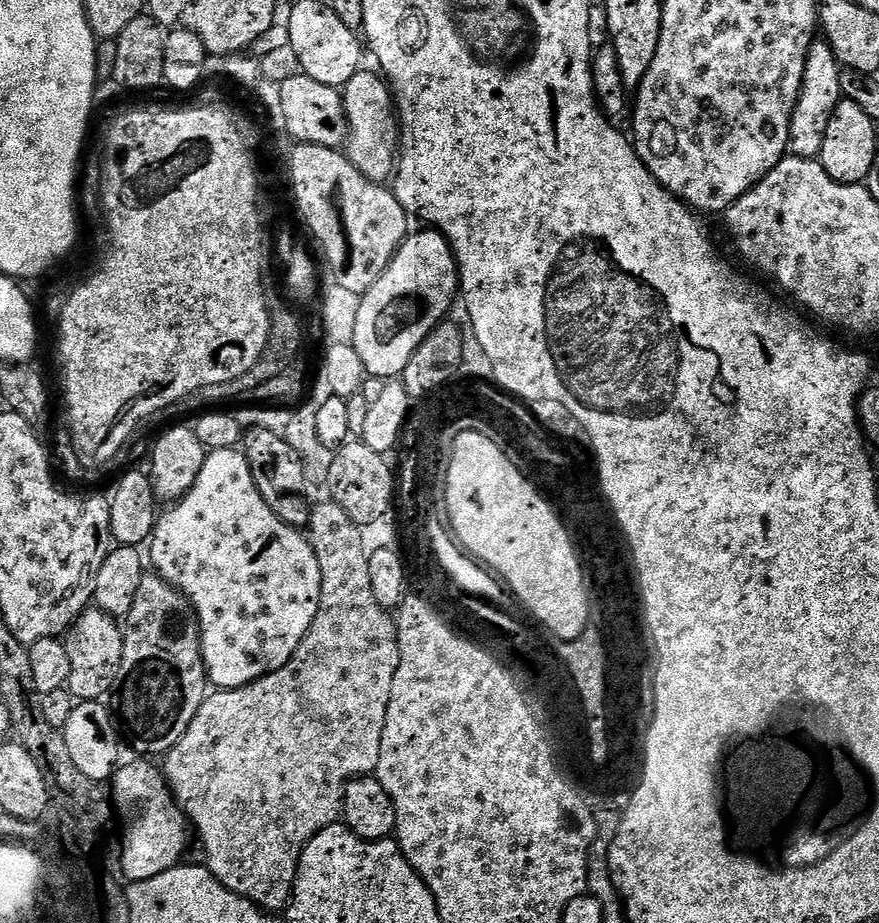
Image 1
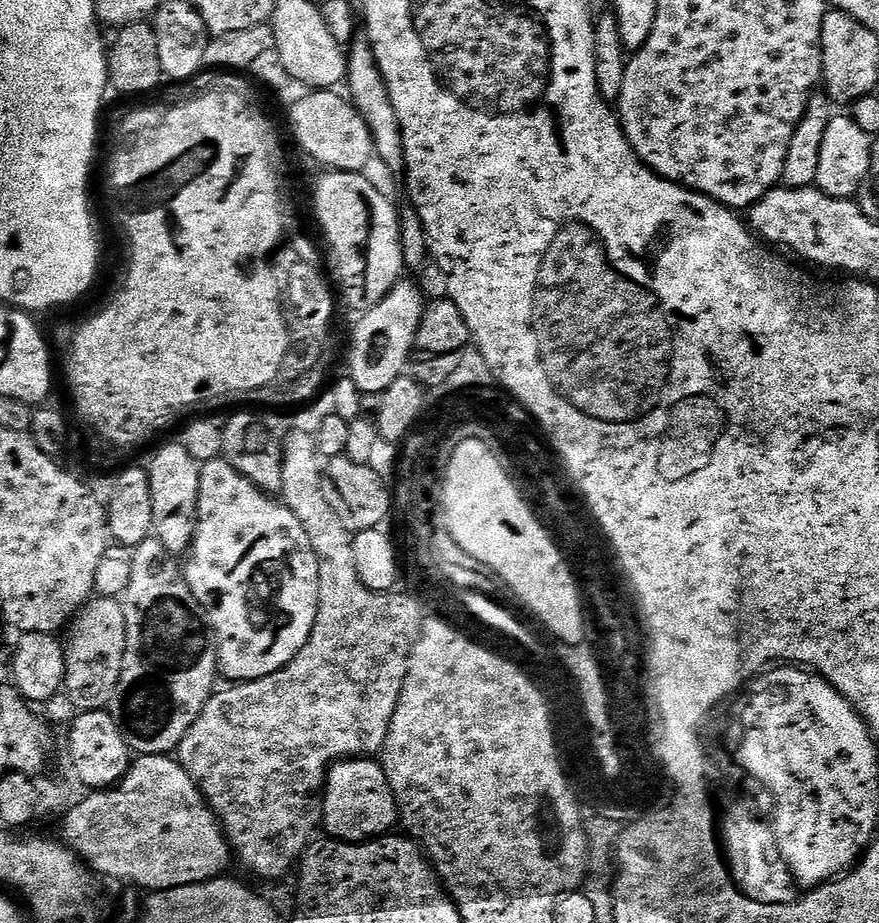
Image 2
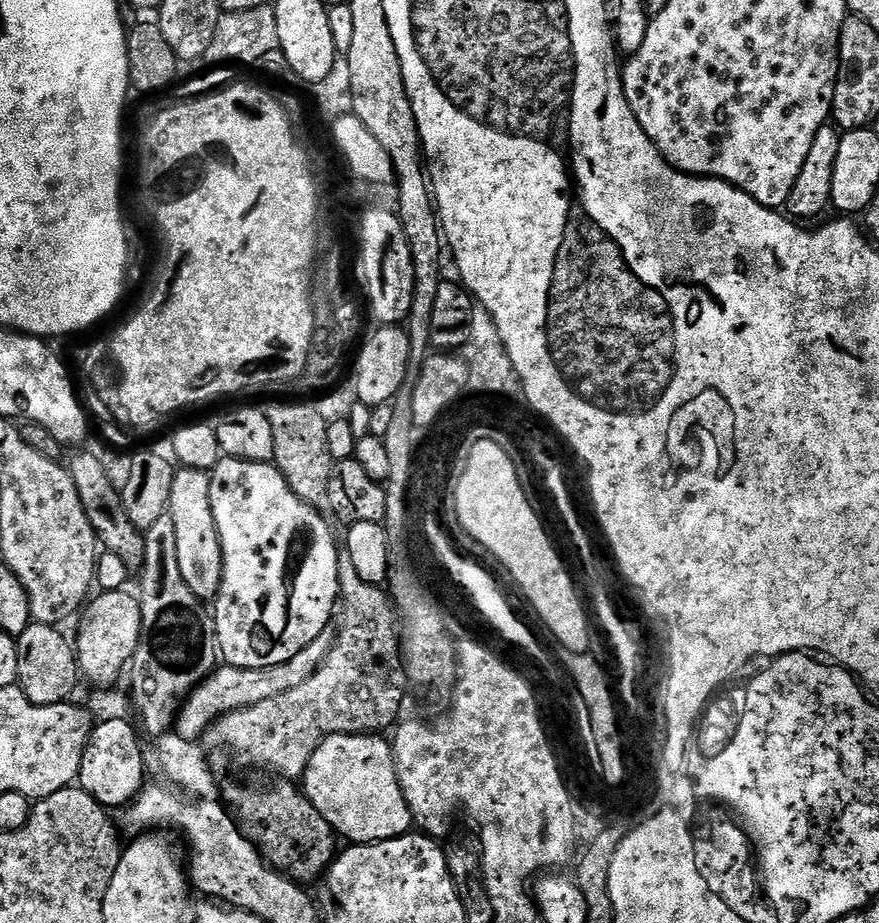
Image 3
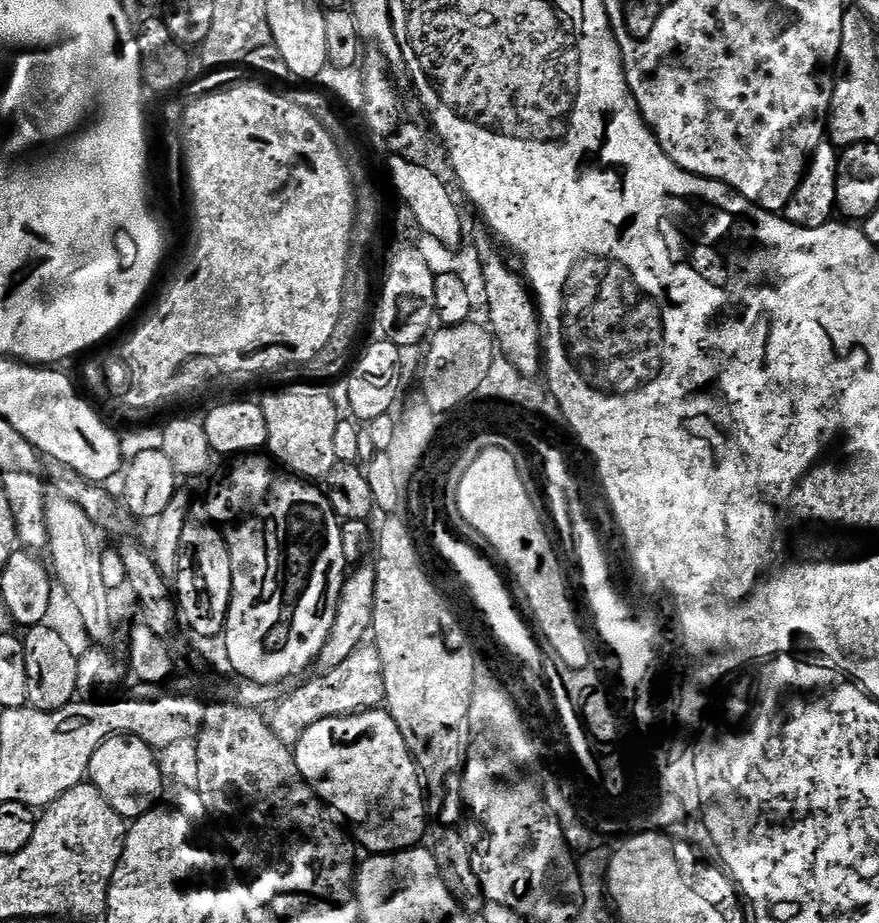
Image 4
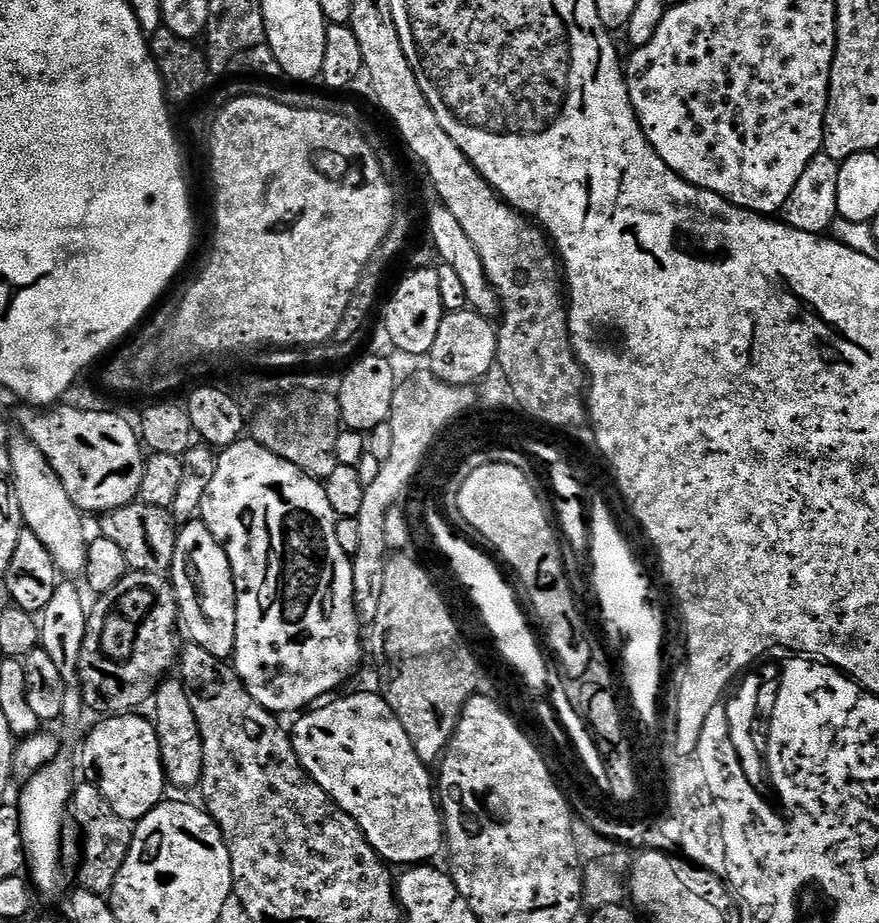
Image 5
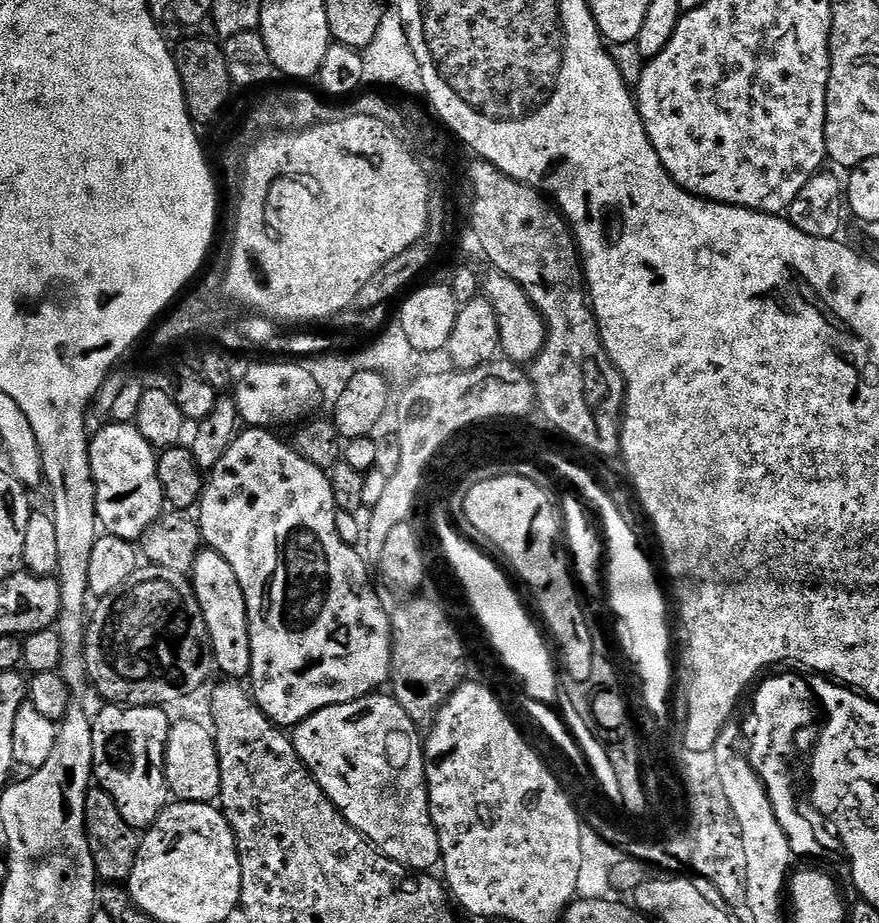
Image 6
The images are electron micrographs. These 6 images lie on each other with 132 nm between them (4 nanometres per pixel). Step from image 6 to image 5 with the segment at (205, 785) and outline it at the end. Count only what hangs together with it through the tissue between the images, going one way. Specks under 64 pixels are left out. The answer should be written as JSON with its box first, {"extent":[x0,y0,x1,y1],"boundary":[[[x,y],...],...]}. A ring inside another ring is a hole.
{"extent":[154,678,204,788],"boundary":[[[168,678],[156,689],[154,705],[156,716],[154,723],[160,739],[160,757],[164,763],[164,774],[169,785],[176,788],[193,788],[199,785],[204,766],[202,750],[202,734],[198,730],[198,722],[194,718],[194,710],[190,707],[190,698],[184,689],[184,682],[179,678]]]}

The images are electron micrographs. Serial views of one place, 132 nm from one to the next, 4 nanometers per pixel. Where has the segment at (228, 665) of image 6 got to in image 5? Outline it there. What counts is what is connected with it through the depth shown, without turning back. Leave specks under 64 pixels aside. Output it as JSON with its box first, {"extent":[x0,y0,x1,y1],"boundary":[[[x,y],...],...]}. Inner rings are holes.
{"extent":[170,518,238,660],"boundary":[[[199,518],[187,521],[176,533],[170,581],[176,592],[182,628],[188,631],[187,639],[202,646],[206,654],[214,654],[214,658],[219,660],[228,660],[235,653],[238,634],[234,574],[227,547],[220,544],[214,534],[210,534]]]}

